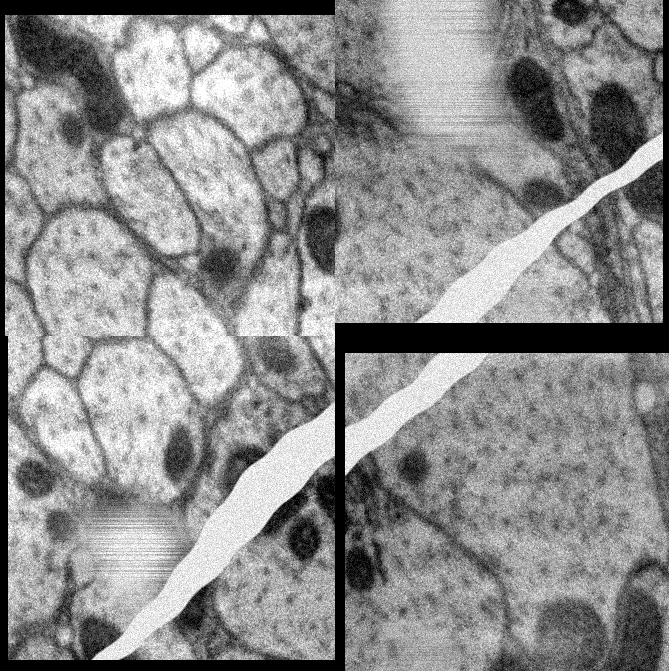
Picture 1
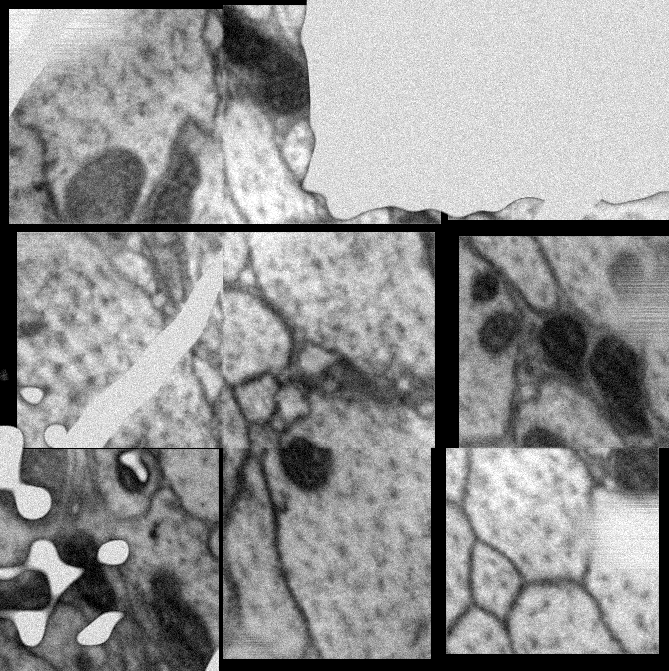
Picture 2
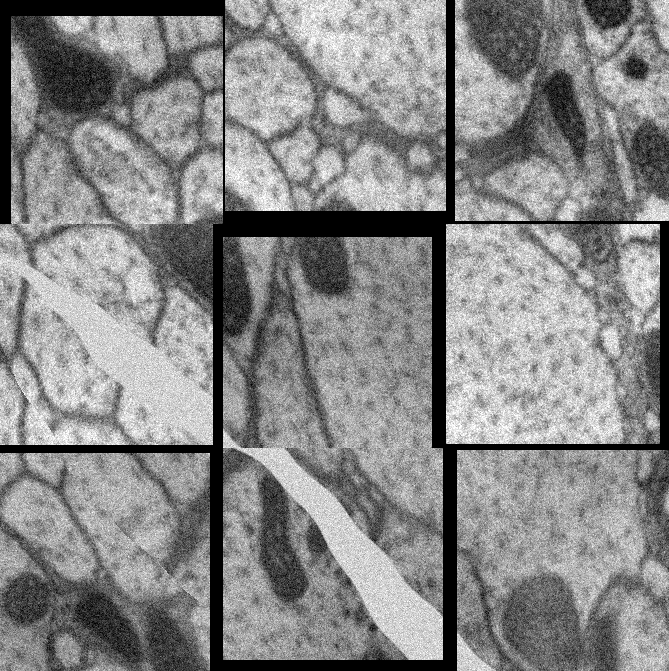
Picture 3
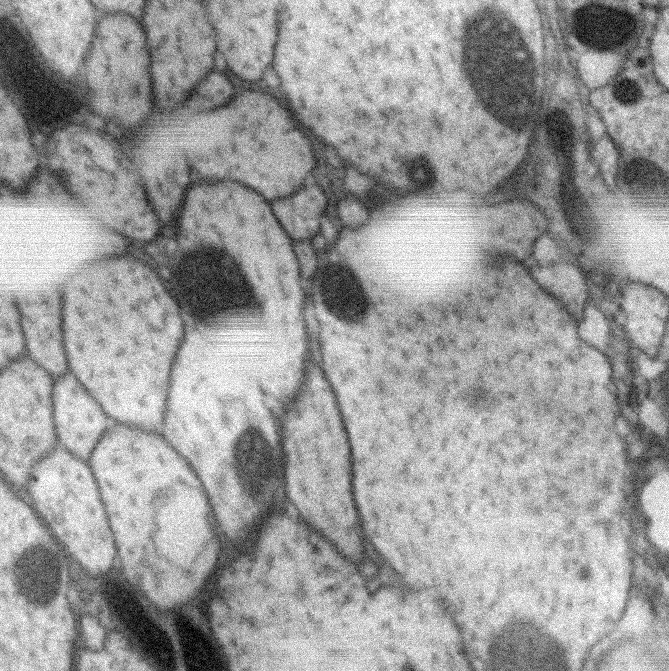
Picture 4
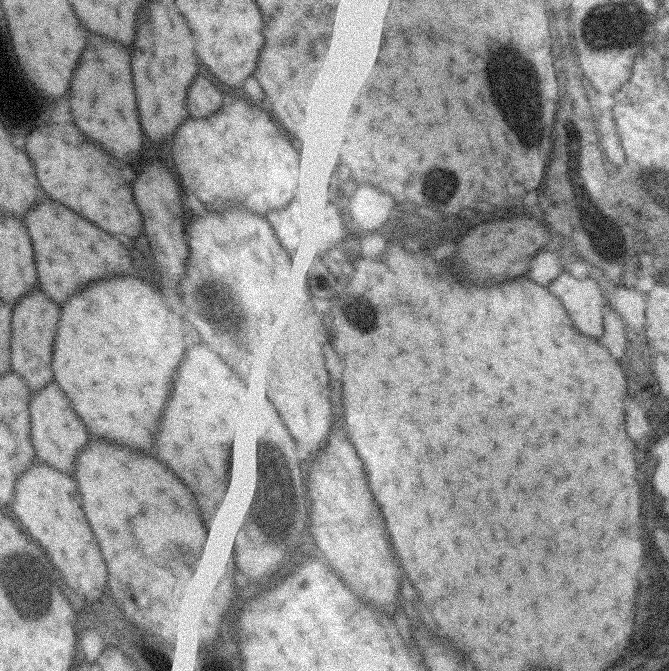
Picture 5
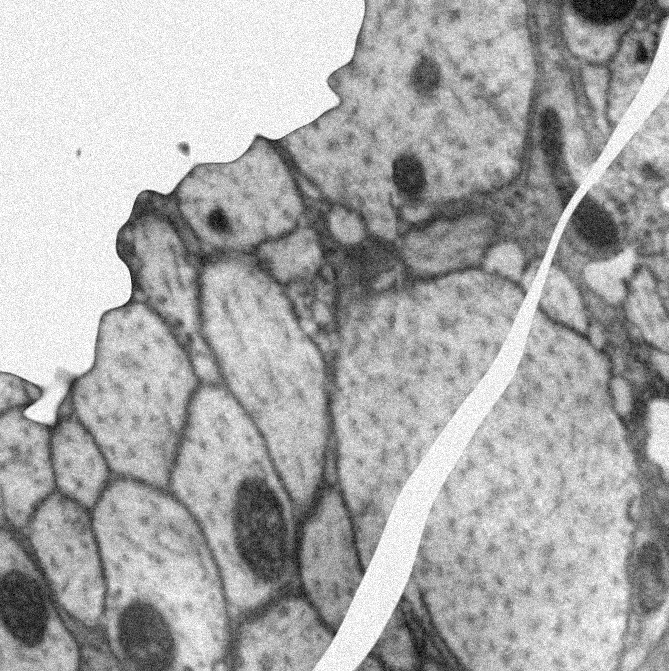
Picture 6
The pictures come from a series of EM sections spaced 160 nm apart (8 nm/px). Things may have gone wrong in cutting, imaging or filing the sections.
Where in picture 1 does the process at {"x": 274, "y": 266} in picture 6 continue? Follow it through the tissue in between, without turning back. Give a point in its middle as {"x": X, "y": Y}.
{"x": 277, "y": 168}

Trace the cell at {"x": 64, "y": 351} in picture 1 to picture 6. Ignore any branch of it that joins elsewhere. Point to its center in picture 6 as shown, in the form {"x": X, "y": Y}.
{"x": 82, "y": 471}

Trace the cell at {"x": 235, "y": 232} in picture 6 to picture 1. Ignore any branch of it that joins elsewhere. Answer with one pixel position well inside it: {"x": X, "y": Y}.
{"x": 251, "y": 88}

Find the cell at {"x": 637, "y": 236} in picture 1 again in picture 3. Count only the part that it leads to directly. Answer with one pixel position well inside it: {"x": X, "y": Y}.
{"x": 641, "y": 264}

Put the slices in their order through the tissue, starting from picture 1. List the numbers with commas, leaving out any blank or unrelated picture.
1, 2, 3, 4, 5, 6

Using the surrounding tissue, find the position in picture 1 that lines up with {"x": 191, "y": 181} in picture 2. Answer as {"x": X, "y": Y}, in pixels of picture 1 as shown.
{"x": 647, "y": 651}

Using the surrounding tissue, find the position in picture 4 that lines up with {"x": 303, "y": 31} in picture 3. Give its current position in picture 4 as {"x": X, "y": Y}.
{"x": 300, "y": 72}

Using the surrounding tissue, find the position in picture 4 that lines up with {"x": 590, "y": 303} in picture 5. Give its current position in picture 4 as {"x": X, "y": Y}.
{"x": 569, "y": 298}

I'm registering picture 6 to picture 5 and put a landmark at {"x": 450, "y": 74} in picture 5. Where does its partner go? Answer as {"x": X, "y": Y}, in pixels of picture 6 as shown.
{"x": 414, "y": 44}

